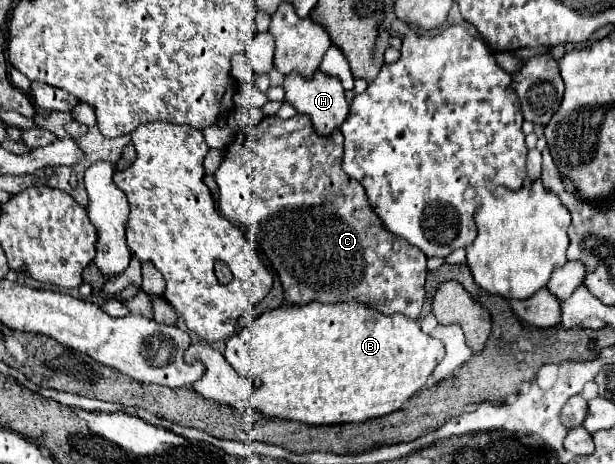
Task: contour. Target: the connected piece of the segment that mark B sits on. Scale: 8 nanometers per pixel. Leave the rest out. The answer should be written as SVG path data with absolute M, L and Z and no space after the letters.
M312 302L312 304L306 304L306 306L280 306L280 308L274 308L274 310L268 310L260 316L256 316L246 328L242 328L240 332L236 332L232 338L226 340L224 358L230 362L230 366L234 370L238 370L238 374L242 374L242 378L249 378L254 381L260 380L261 384L259 386L252 382L254 390L250 395L250 404L256 410L260 410L262 414L272 416L272 418L284 418L284 420L314 424L314 426L332 426L332 424L346 424L346 422L366 422L366 420L380 418L384 414L400 410L402 408L400 402L406 402L410 396L414 396L416 392L420 392L426 386L428 376L440 364L440 360L444 358L444 346L436 338L424 334L420 330L418 322L406 318L404 314L382 314L382 312L372 310L370 306L366 306L362 302L344 302L344 304L318 304L318 302Z

